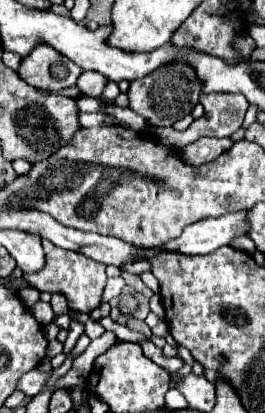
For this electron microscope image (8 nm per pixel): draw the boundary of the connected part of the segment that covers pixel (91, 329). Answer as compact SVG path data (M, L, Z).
M78 315L76 319L86 325L86 335L88 335L90 339L96 339L96 337L100 337L100 335L104 333L104 327L102 327L98 321L92 321L88 315Z

